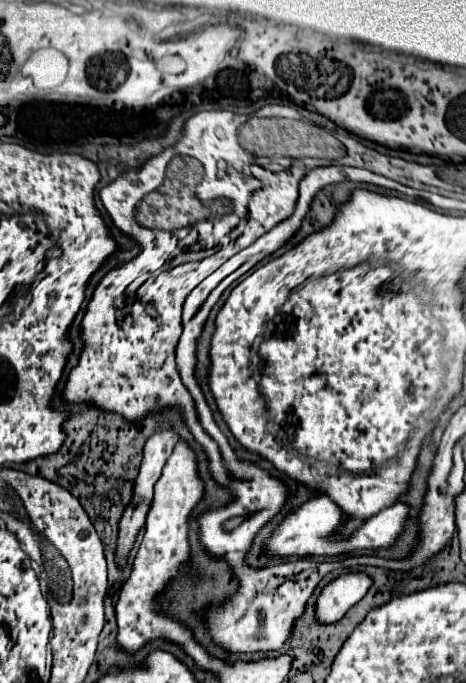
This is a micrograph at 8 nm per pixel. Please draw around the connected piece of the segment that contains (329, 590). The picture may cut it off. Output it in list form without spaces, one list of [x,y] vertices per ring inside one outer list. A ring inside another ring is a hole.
[[[348,572],[326,584],[316,600],[314,618],[320,624],[334,624],[366,596],[372,586],[372,578],[366,572]]]

